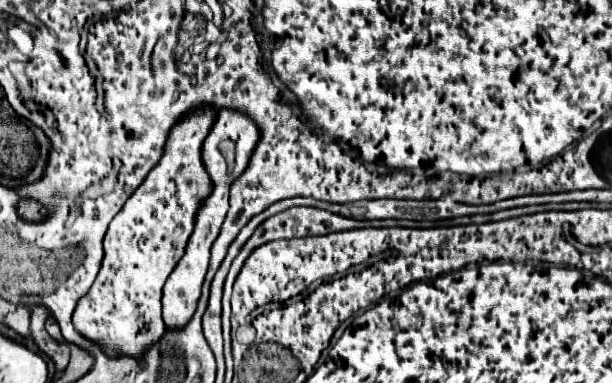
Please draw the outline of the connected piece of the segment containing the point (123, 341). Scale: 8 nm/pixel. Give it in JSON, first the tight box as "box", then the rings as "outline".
{"box":[73,111,215,355],"outline":[[[191,111],[187,119],[183,119],[169,135],[163,159],[159,165],[147,175],[143,185],[129,197],[129,201],[123,205],[123,209],[115,215],[111,221],[107,235],[103,239],[105,257],[101,263],[101,271],[75,307],[73,323],[77,331],[81,331],[87,339],[103,343],[109,355],[141,355],[149,343],[159,339],[165,331],[165,323],[161,319],[161,289],[169,273],[175,269],[179,259],[185,253],[187,239],[193,231],[195,223],[195,211],[199,209],[199,203],[211,193],[211,179],[205,173],[205,167],[201,163],[201,151],[203,139],[207,137],[207,131],[211,129],[211,123],[215,123],[213,111]]]}

